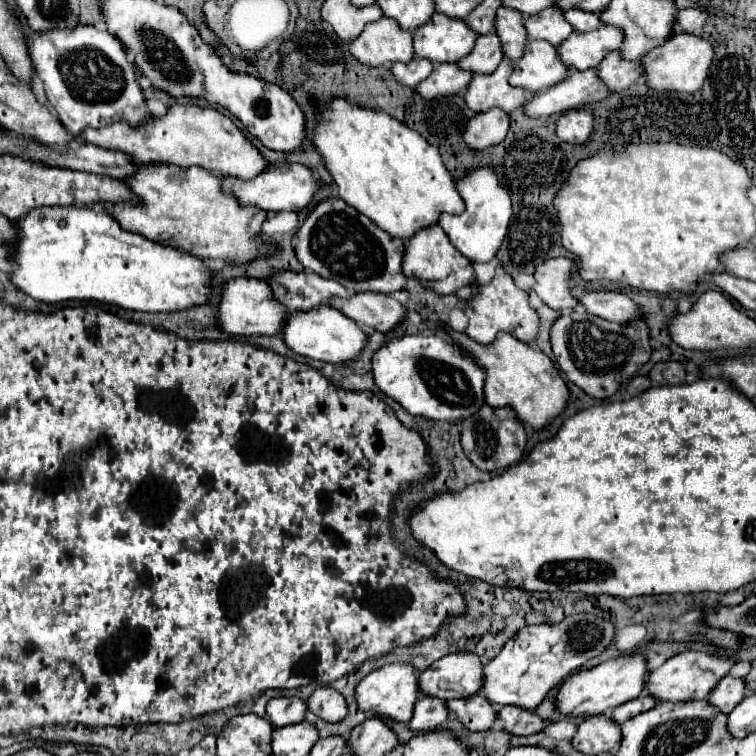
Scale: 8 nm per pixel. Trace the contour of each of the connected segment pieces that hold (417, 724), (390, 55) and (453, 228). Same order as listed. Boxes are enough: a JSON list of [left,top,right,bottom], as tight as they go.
[[409,697,449,731],[349,17,413,65],[439,167,511,263]]

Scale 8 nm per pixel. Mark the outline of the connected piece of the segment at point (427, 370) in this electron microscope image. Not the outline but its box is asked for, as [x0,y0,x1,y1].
[371,335,485,423]

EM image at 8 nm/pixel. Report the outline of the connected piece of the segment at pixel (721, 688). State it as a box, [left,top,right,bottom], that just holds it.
[707,675,747,713]

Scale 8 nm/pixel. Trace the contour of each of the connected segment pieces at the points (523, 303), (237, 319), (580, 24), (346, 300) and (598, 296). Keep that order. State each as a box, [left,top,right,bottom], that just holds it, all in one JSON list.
[[463,265,537,343],[217,277,287,335],[565,9,601,31],[329,291,405,333],[577,291,641,323]]

